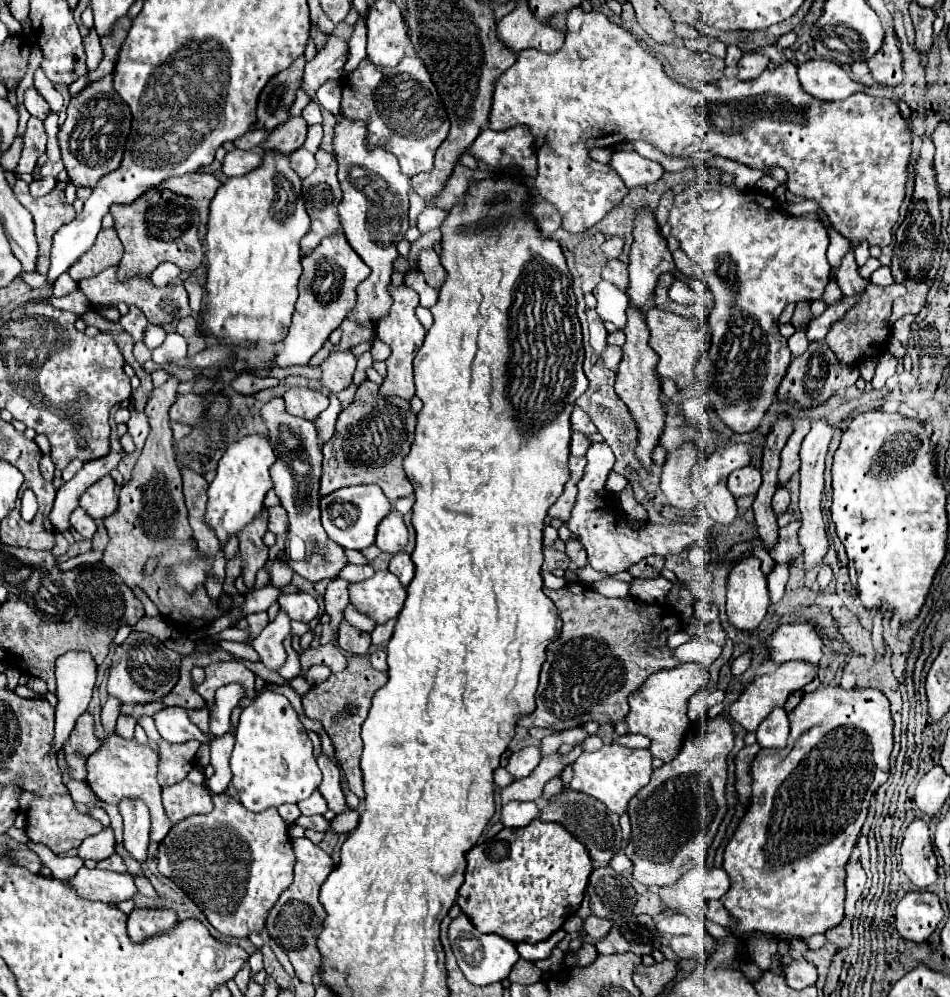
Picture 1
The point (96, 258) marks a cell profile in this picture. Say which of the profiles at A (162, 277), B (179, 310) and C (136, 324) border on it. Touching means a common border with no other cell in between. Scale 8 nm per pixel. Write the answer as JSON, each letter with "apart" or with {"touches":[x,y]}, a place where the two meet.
{"A":"apart","B":{"touches":[97,273]},"C":"apart"}

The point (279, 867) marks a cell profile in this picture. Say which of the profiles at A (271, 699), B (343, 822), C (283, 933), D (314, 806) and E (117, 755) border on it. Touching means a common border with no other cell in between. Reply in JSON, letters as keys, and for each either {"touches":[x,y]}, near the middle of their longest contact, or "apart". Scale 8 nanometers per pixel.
{"A":{"touches":[248,809]},"B":"apart","C":{"touches":[286,887]},"D":"apart","E":{"touches":[166,835]}}

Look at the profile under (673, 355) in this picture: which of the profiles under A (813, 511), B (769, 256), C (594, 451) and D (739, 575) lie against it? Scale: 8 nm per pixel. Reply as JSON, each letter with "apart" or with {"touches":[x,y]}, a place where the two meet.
{"A":"apart","B":{"touches":[701,358]},"C":"apart","D":"apart"}

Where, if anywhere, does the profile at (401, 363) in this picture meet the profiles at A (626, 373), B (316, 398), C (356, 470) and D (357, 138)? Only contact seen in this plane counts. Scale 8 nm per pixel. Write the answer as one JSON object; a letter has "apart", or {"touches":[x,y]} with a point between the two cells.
{"A":"apart","B":"apart","C":{"touches":[392,395]},"D":{"touches":[389,306]}}

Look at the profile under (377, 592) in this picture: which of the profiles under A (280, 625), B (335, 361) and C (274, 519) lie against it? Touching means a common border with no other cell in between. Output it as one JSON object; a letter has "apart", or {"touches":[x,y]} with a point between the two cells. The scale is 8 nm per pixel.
{"A":"apart","B":"apart","C":"apart"}

